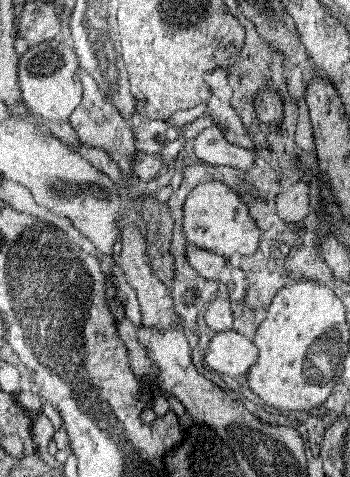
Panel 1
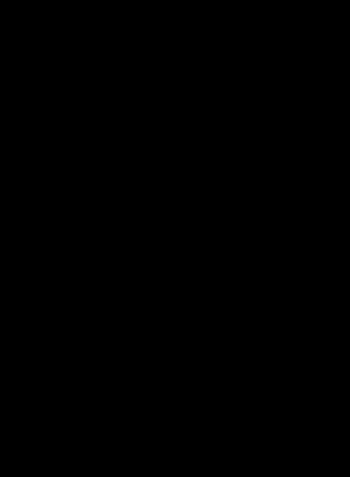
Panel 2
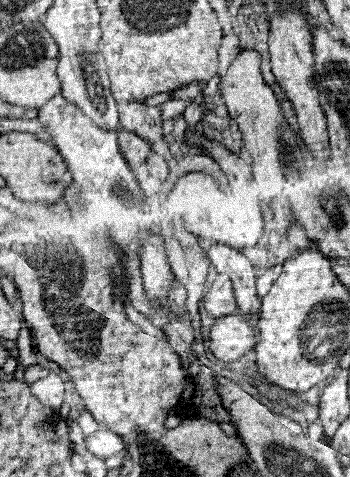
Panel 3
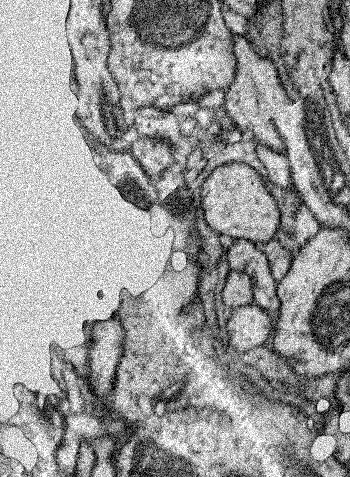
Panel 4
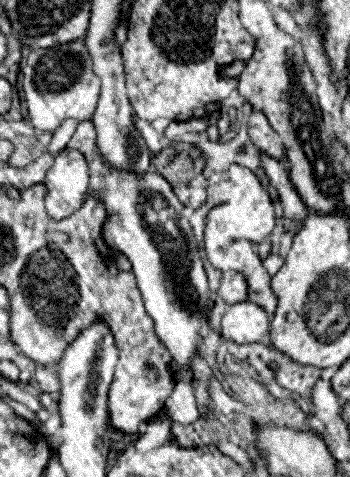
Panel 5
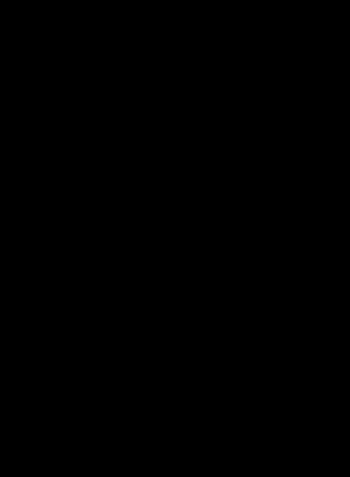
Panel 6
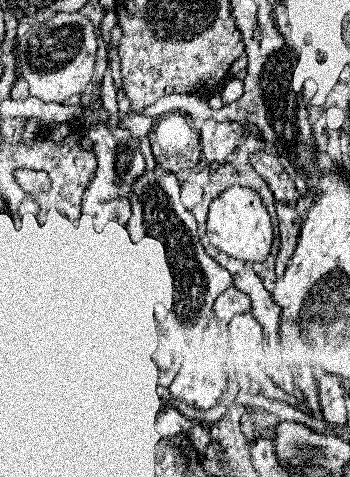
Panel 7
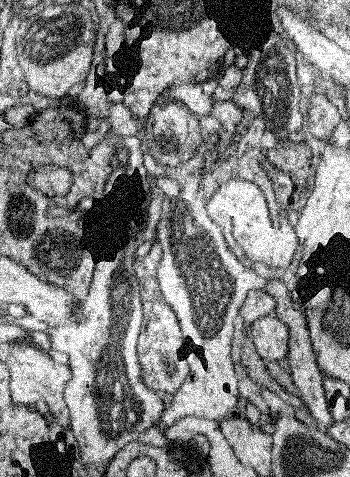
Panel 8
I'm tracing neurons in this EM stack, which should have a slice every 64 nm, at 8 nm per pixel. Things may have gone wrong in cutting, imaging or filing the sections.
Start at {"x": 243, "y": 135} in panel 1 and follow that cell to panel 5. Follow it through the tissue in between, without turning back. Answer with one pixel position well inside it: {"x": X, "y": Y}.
{"x": 263, "y": 136}

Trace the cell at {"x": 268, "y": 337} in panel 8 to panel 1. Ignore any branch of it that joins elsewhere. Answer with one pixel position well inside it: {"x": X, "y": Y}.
{"x": 230, "y": 353}

